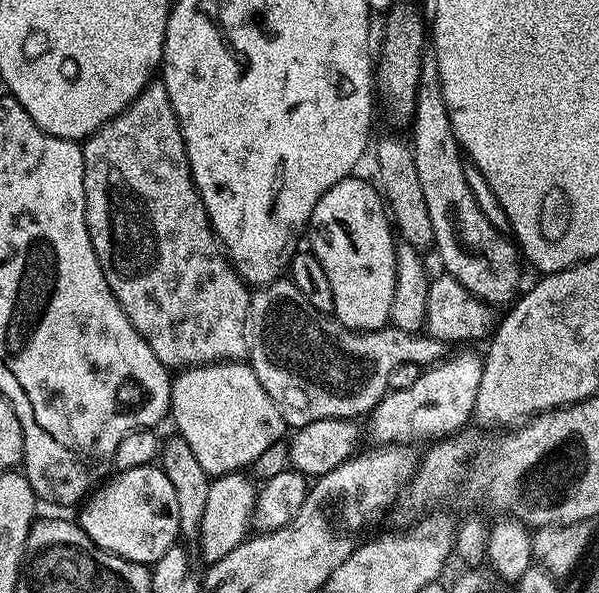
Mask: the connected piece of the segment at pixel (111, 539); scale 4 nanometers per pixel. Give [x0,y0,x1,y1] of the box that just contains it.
[78,465,179,565]

